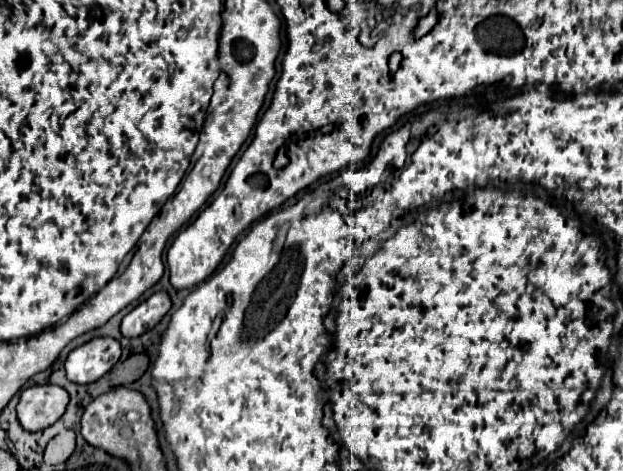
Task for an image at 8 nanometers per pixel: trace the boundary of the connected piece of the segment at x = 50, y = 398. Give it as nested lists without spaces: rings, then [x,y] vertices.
[[[33,385],[21,393],[17,417],[25,431],[43,431],[65,413],[69,393],[59,385]]]

